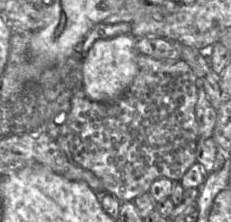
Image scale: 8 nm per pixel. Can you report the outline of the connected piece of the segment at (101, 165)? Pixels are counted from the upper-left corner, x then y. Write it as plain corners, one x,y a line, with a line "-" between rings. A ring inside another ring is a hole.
139,54
137,57
138,73
127,91
114,102
96,102
91,100
83,88
79,89
70,100
70,110
56,141
65,152
67,158
74,164
91,171
104,186
104,193
116,197
120,202
133,201
136,197
147,193
151,184
161,177
166,177
174,182
179,182
187,170
196,162
196,145
198,142
198,125
196,120
195,106
198,97
198,79
191,67
182,59
176,62
167,62
153,57

